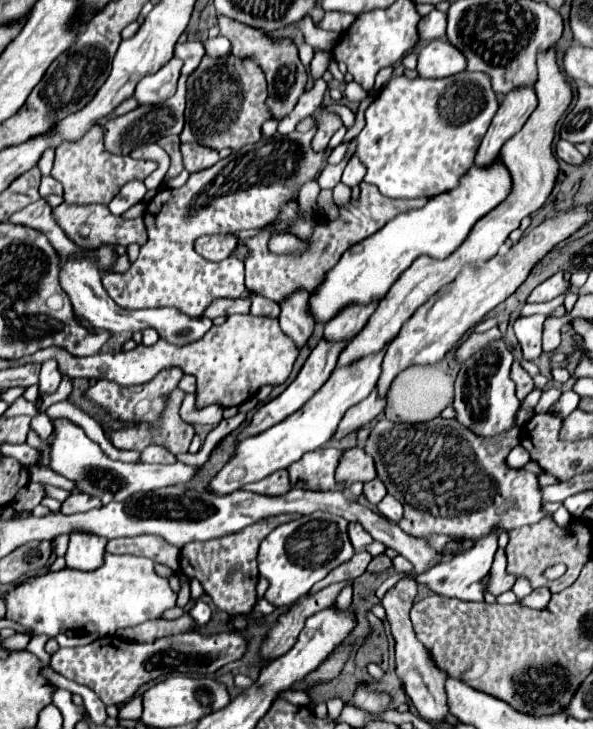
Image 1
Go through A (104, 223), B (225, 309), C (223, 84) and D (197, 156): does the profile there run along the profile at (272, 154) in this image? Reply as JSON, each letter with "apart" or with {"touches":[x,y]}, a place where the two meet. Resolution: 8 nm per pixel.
{"A":{"touches":[145,230]},"B":{"touches":[222,298]},"C":{"touches":[248,143]},"D":{"touches":[206,168]}}

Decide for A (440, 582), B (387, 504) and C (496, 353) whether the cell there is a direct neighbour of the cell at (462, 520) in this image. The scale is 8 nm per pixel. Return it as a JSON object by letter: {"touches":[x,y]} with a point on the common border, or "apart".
{"A":{"touches":[488,532]},"B":{"touches":[400,503]},"C":{"touches":[482,435]}}

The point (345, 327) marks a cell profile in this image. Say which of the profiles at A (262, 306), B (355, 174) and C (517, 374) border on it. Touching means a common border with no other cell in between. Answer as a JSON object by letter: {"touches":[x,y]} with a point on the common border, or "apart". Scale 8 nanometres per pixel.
{"A":"apart","B":"apart","C":"apart"}

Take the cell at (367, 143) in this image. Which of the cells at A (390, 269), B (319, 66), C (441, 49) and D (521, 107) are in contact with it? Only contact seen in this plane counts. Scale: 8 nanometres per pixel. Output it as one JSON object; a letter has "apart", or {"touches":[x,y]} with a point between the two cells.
{"A":{"touches":[457,183]},"B":"apart","C":{"touches":[443,77]},"D":{"touches":[485,133]}}

